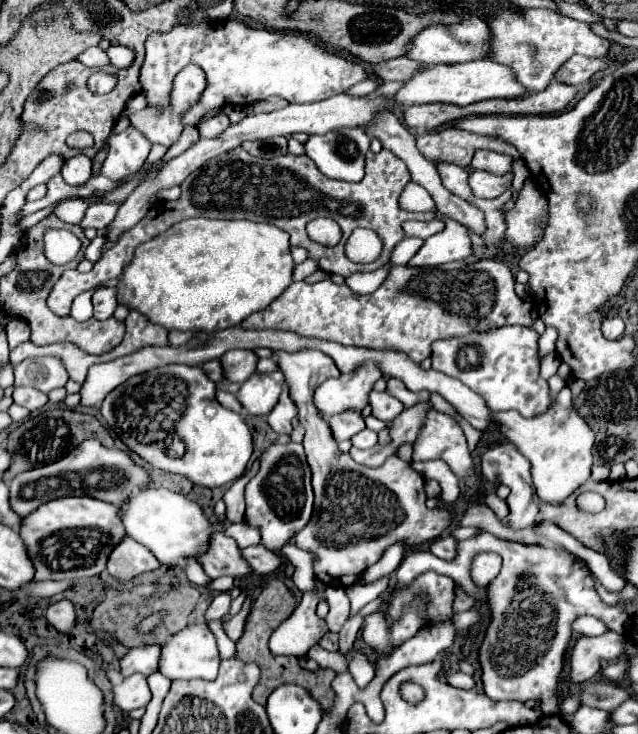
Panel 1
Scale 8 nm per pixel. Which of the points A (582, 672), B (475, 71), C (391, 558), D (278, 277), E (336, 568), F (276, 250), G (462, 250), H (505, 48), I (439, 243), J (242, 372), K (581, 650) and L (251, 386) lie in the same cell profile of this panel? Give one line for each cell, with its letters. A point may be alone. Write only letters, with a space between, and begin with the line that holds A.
A K
B
C
D F
E
G I
H
J
L

